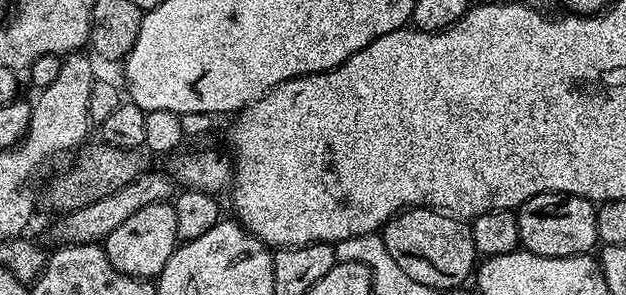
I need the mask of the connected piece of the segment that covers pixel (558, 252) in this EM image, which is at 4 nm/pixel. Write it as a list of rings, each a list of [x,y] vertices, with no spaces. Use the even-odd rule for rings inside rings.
[[[545,192],[528,198],[516,210],[520,226],[519,245],[534,256],[548,258],[564,258],[565,256],[580,256],[591,251],[593,244],[599,243],[596,230],[595,201],[585,200],[563,192]]]

